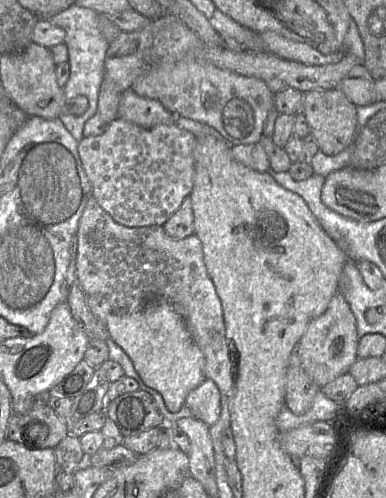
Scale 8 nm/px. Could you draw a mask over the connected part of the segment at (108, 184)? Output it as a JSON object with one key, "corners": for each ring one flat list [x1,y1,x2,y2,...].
{"corners":[[116,118,103,134,83,137,78,142,78,153,92,185,92,196,120,225,126,227,163,226,175,213,193,188,196,137,175,123,143,128]]}

